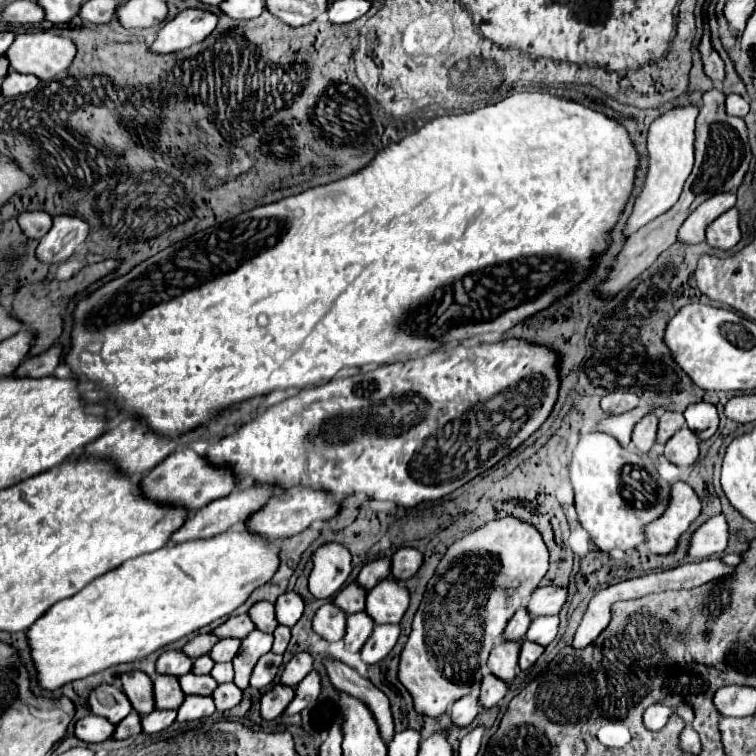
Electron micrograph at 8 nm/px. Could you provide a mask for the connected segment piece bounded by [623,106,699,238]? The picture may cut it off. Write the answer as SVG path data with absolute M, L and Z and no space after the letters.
M697 106L689 108L673 108L659 116L651 126L647 134L647 158L649 158L649 170L645 174L645 182L641 192L635 198L633 212L623 228L623 236L629 238L633 232L637 232L641 226L649 224L657 216L669 212L683 190L683 184L693 168L693 142L695 142L695 118L699 114Z

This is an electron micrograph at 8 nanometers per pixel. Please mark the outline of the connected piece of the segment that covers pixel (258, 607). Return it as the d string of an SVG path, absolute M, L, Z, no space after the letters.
M257 602L249 608L249 618L253 620L255 628L261 632L271 634L277 628L277 620L275 620L275 606L271 602Z

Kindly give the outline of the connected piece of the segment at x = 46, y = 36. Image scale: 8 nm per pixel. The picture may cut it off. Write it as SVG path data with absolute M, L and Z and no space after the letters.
M23 32L15 38L5 56L15 72L49 80L71 66L75 44L53 32Z

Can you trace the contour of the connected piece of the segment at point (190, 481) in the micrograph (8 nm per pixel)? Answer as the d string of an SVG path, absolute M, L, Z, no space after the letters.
M185 448L171 452L169 458L159 462L153 470L145 474L145 478L141 478L141 494L161 506L201 510L211 500L229 494L237 484L239 480L231 474L229 468L213 468L213 464L209 464L203 456Z

